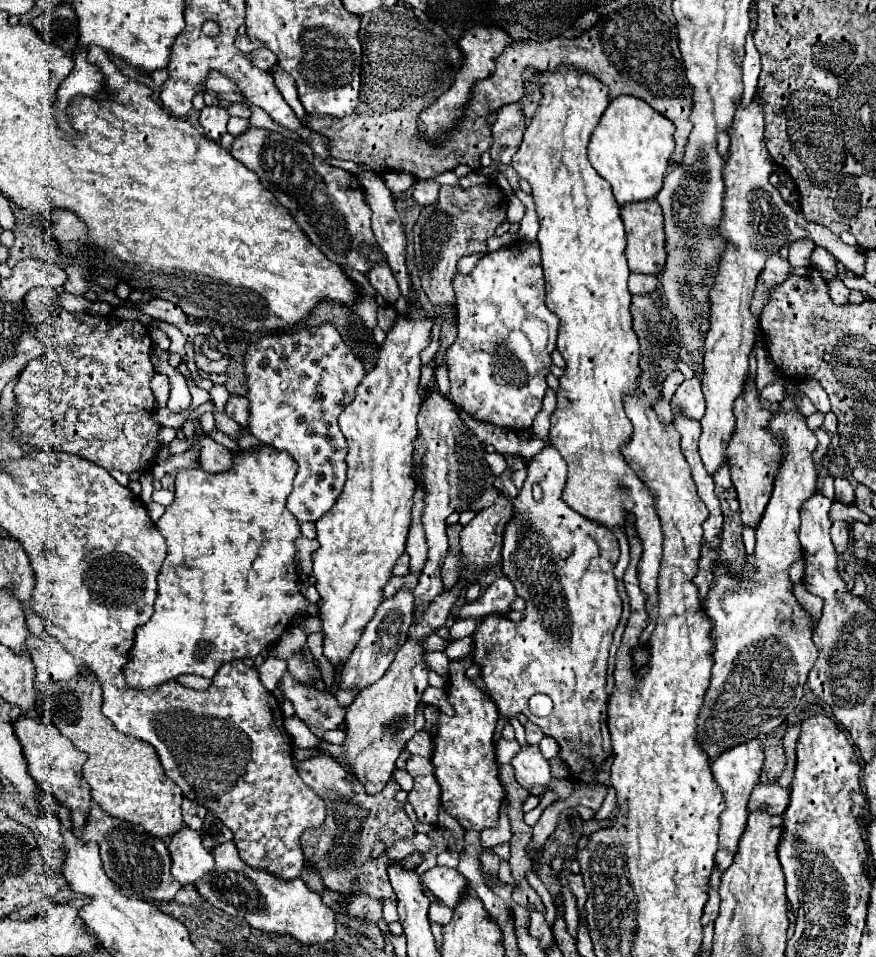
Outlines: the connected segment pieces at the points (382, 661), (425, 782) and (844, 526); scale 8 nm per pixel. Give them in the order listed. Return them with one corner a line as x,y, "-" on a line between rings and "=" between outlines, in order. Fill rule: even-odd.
401,590
393,598
381,602
381,608
377,608
373,620
365,626
361,640
357,642
349,660
341,668
341,676
339,676
341,690
361,692
361,690
369,688
373,682
377,682
387,672
397,650
401,648
401,644
405,644
407,630
413,624
413,608
415,608
413,594
409,590
=
435,776
415,778
415,786
409,792
409,802
411,802
419,822
437,826
435,800
439,800
439,786
435,782
=
835,522
835,532
831,532
831,540
839,554
847,552
851,542
851,526
847,522

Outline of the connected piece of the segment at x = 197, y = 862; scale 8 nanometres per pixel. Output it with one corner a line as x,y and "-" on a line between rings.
183,826
175,832
169,842
167,850
171,854
171,872
177,882
195,884
205,872
213,870
213,856
209,850
203,848
199,832

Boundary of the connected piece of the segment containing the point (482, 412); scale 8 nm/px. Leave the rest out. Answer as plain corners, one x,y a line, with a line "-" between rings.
523,242
521,246
509,246
509,248
501,248
497,252
489,252
487,256
483,256
473,272
469,276
457,274
455,276
455,296
457,296
457,326
459,326
459,334
455,344
449,348
447,352
447,372
449,372
449,382
451,382
451,400
459,406
463,406
463,410
473,416
479,422
489,422
495,426
503,426
503,428
511,428
513,432
521,432
521,430
529,430
533,424
533,418
537,416
537,412
541,410
543,404
543,396
547,392
547,374
551,372
553,360
551,360
551,352
555,350
555,342
557,342
557,330
559,330
559,318
549,312
549,308
545,306
545,280
543,280
543,268
541,268
541,252
539,252
539,244
537,242

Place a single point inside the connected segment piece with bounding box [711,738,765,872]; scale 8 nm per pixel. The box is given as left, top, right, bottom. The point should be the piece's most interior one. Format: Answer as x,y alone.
737,770

